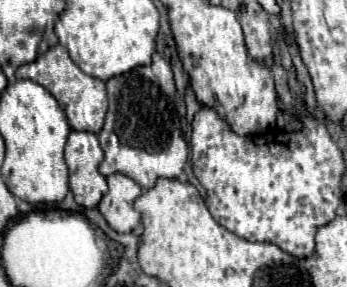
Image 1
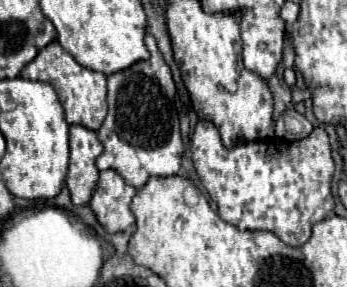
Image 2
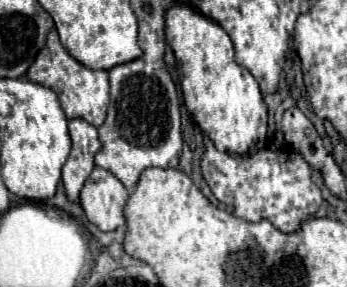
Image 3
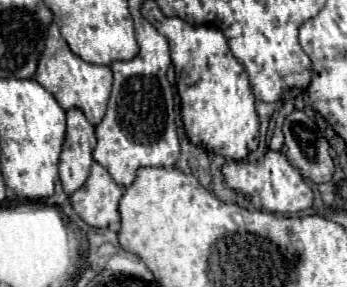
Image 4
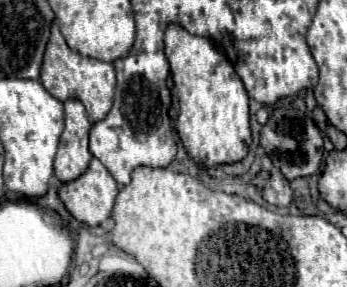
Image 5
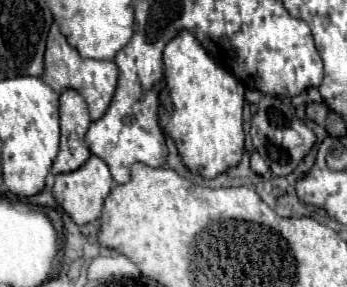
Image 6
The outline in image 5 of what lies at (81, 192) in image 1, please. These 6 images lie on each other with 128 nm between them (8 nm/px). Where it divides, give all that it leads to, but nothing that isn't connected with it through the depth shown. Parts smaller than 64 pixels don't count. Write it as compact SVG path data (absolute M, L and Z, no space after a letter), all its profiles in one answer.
M78 100L64 102L64 120L66 126L54 160L54 174L60 182L72 182L88 170L88 164L92 160L92 154L88 150L88 132L92 124Z

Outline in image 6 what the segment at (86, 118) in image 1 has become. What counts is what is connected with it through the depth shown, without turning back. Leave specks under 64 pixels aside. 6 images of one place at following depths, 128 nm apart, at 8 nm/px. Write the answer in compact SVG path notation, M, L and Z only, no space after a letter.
M58 24L50 26L48 32L48 42L46 42L46 66L44 66L44 82L58 94L62 94L64 90L76 90L80 92L86 102L88 102L88 110L90 110L90 118L92 120L100 120L104 116L104 112L108 110L108 104L112 102L114 90L116 90L116 80L118 80L118 68L114 62L110 60L90 60L90 58L82 58L62 36Z

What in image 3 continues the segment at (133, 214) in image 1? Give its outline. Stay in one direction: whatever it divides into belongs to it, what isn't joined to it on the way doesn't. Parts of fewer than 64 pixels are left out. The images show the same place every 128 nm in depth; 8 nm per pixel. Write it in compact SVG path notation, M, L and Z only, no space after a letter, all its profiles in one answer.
M94 168L80 192L80 206L92 224L108 232L126 226L124 206L128 198L128 190L112 172Z

